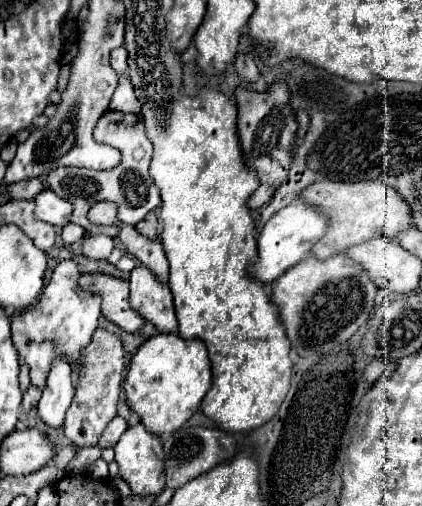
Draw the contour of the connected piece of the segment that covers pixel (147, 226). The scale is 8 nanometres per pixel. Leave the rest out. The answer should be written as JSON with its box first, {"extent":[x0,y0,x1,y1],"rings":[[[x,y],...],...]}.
{"extent":[136,210,160,240],"rings":[[[156,210],[150,212],[150,216],[146,216],[146,220],[142,220],[142,222],[136,224],[136,230],[138,230],[142,236],[150,238],[150,240],[158,238],[158,236],[160,236],[160,228],[158,228],[158,212],[156,212]]]}

